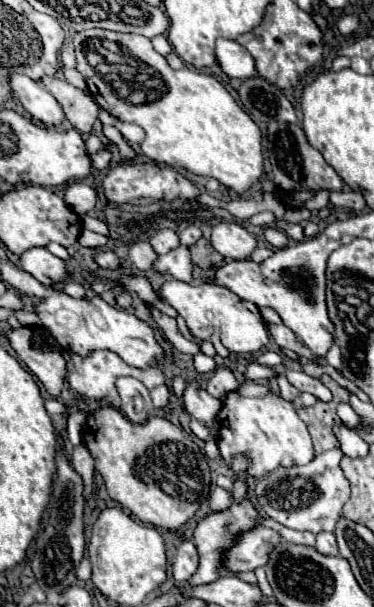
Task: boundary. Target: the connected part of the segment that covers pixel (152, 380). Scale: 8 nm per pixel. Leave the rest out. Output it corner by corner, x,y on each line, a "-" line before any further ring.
93,351
91,355
75,355
71,353
69,355
69,367
67,367
67,381
71,385
73,391
77,391
79,395
83,397
89,397
89,399
97,399
97,401
105,401
113,407
119,407
119,393
117,393
117,387
115,387
115,381
123,375
129,375
129,377
135,377
139,379
143,385
147,385
147,389
155,389
157,385
163,383
163,371
161,369
135,369
135,367
129,367
127,363
123,363
123,359
119,359
119,355
115,355
113,351

